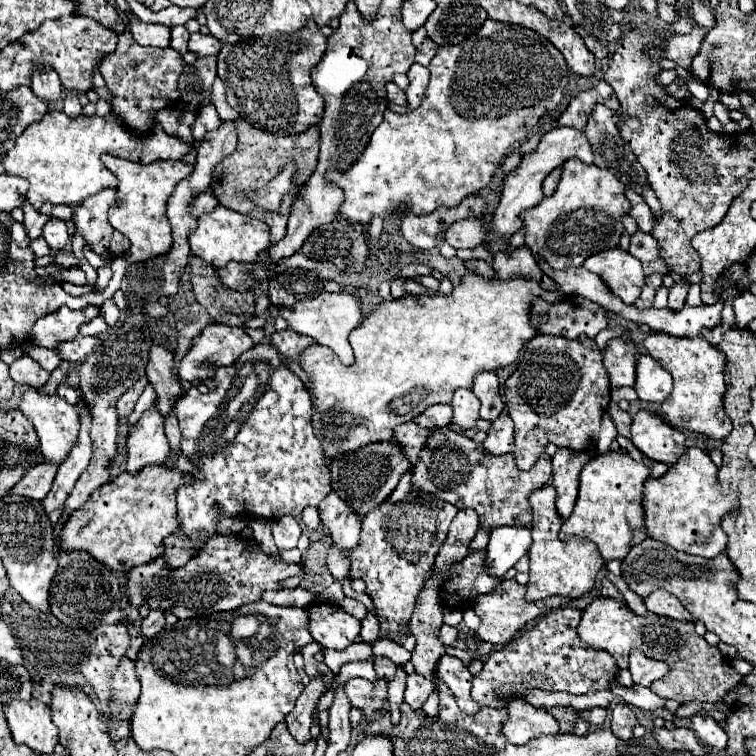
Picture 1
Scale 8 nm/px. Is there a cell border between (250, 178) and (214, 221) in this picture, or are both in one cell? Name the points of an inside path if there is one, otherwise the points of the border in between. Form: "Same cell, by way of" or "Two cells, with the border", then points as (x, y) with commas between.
Two cells, with the border (218, 203), (224, 204), (227, 208), (235, 210), (235, 212), (257, 217), (259, 220), (266, 222), (270, 228), (269, 247)

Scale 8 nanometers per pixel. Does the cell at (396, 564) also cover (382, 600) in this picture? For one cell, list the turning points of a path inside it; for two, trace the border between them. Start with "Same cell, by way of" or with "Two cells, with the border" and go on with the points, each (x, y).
Same cell, by way of (403, 565), (400, 573), (389, 590)

